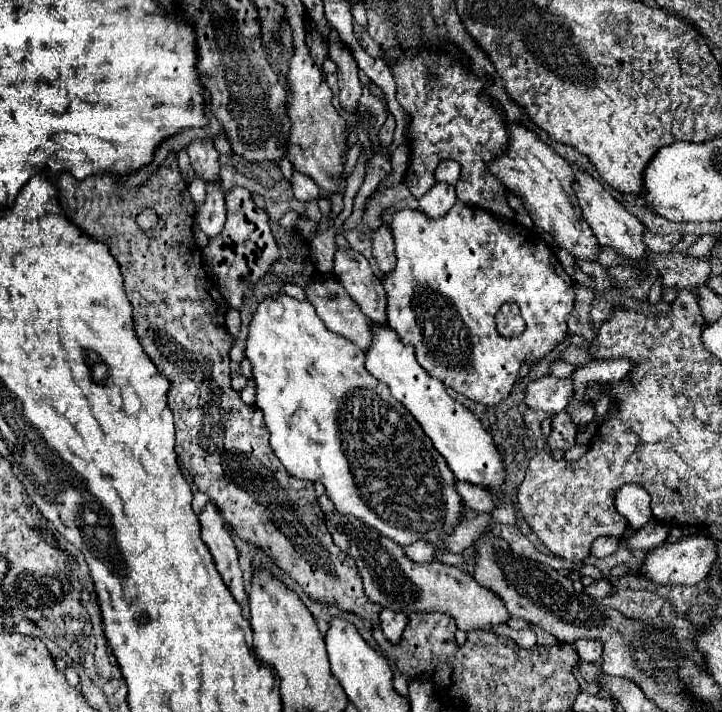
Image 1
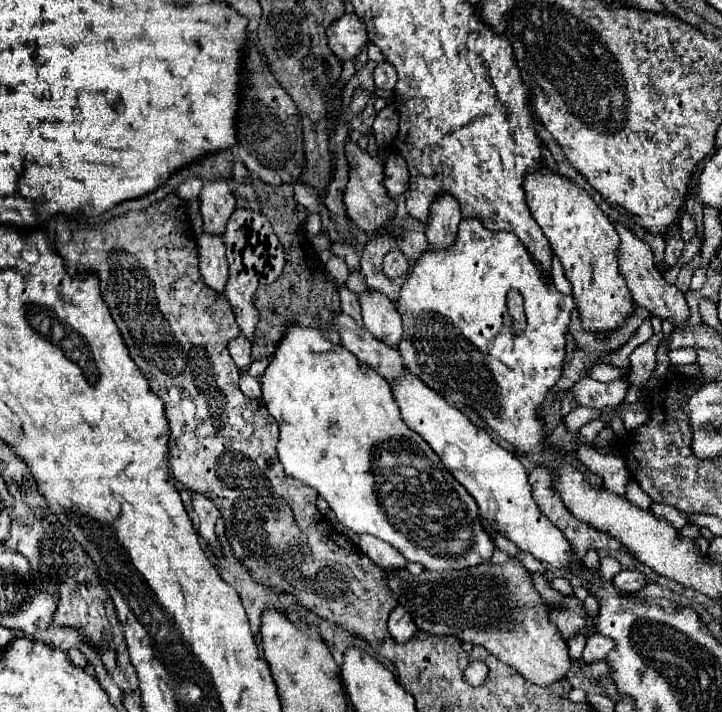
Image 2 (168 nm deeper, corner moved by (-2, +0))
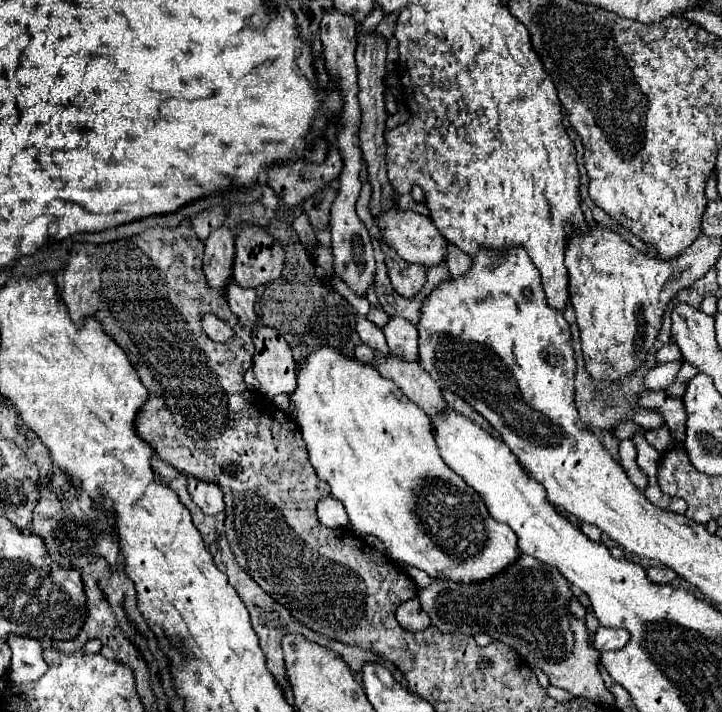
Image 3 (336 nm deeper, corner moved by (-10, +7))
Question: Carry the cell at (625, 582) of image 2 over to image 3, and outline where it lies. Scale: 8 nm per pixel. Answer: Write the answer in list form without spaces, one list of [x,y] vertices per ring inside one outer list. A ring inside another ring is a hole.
[[[663,566],[663,568],[649,568],[649,570],[647,570],[647,576],[649,576],[649,580],[655,582],[655,584],[669,584],[669,582],[675,580],[677,574],[675,574],[671,568]]]

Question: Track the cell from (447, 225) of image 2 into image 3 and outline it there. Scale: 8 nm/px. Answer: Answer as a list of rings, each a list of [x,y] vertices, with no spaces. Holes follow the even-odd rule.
[[[449,244],[447,268],[449,268],[449,272],[451,272],[451,278],[459,278],[459,276],[463,276],[463,274],[471,268],[471,264],[473,264],[473,260],[471,260],[465,252],[461,252],[459,248],[455,248],[453,244]]]

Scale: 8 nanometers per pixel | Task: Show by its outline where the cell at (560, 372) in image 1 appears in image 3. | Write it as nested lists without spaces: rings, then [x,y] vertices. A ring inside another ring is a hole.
[[[675,342],[665,344],[665,346],[657,352],[657,360],[659,360],[659,364],[663,364],[663,362],[673,362],[673,360],[681,360],[681,358],[683,358],[683,356],[681,356],[679,346],[677,346]]]

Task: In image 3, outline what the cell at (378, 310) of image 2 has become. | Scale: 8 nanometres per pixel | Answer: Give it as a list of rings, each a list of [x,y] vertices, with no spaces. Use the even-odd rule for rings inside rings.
[[[391,318],[389,324],[383,328],[383,334],[387,338],[389,350],[399,360],[407,362],[419,362],[419,348],[417,348],[417,328],[403,320],[403,318]]]

